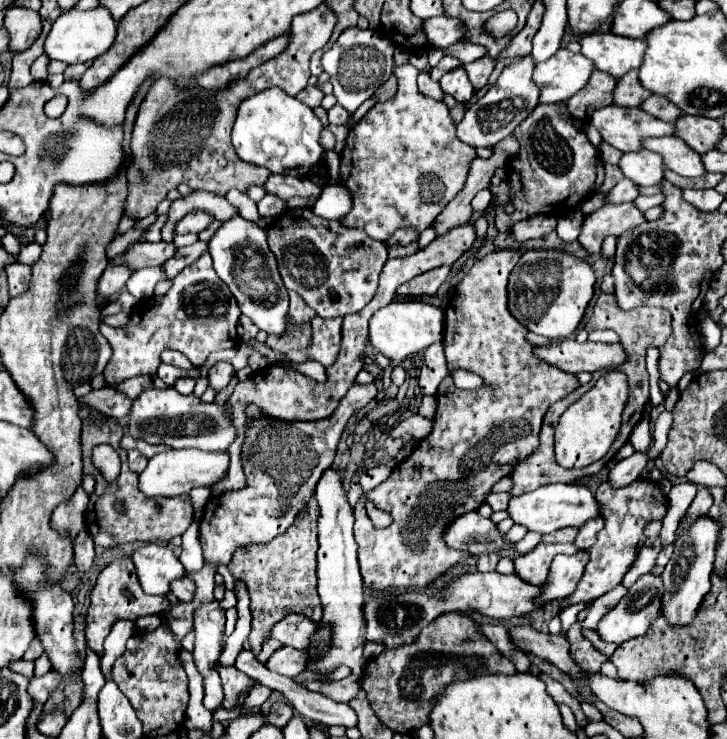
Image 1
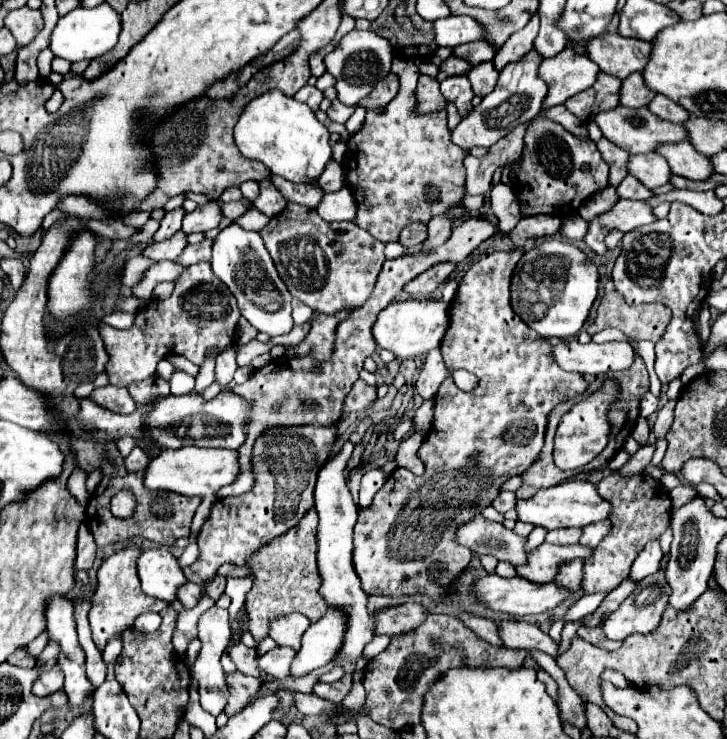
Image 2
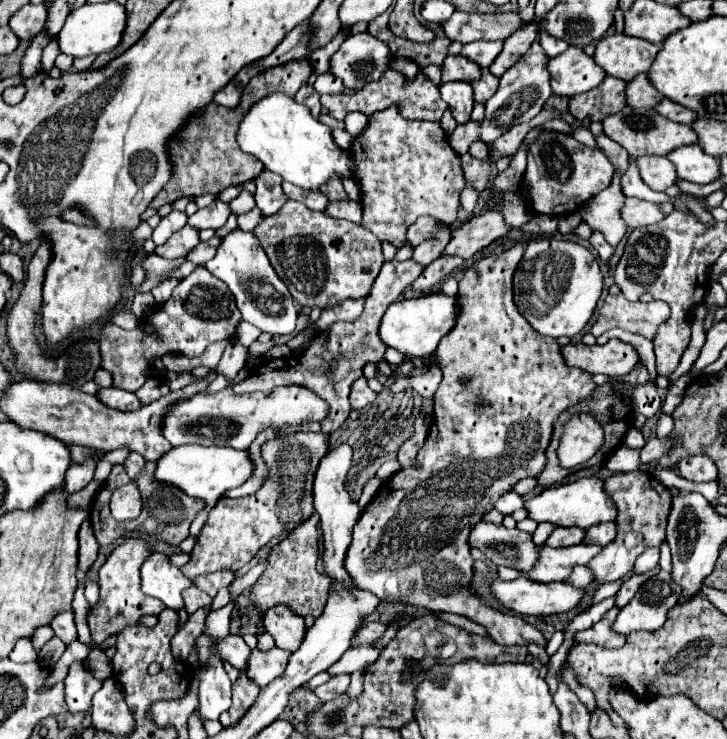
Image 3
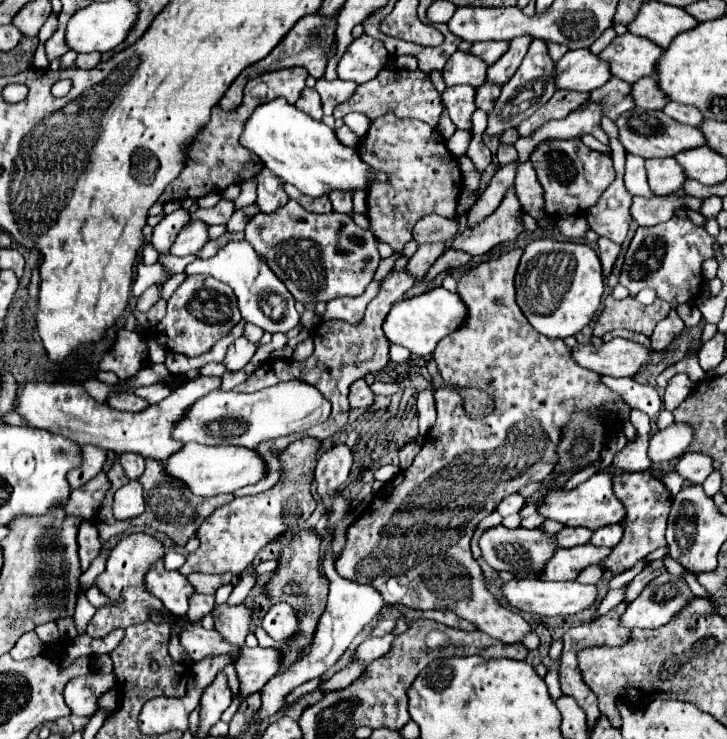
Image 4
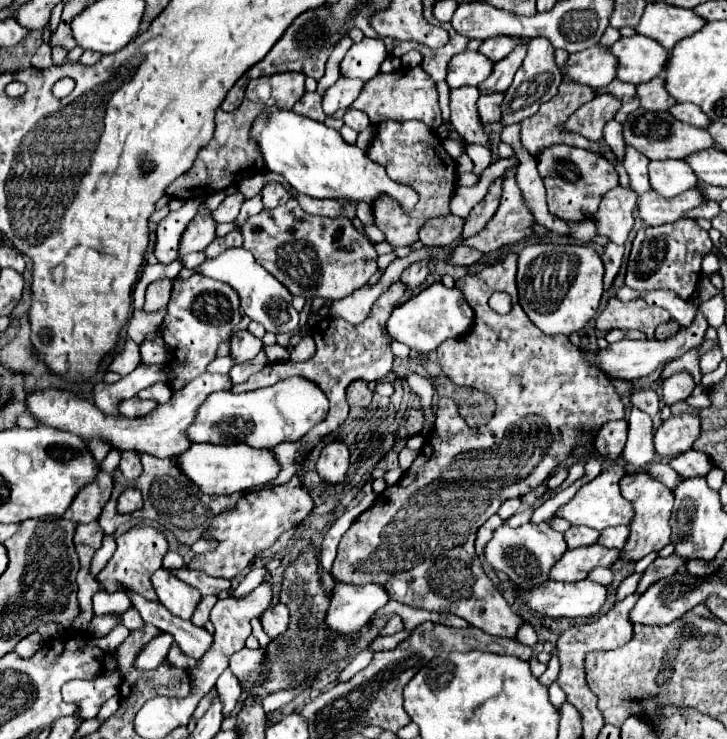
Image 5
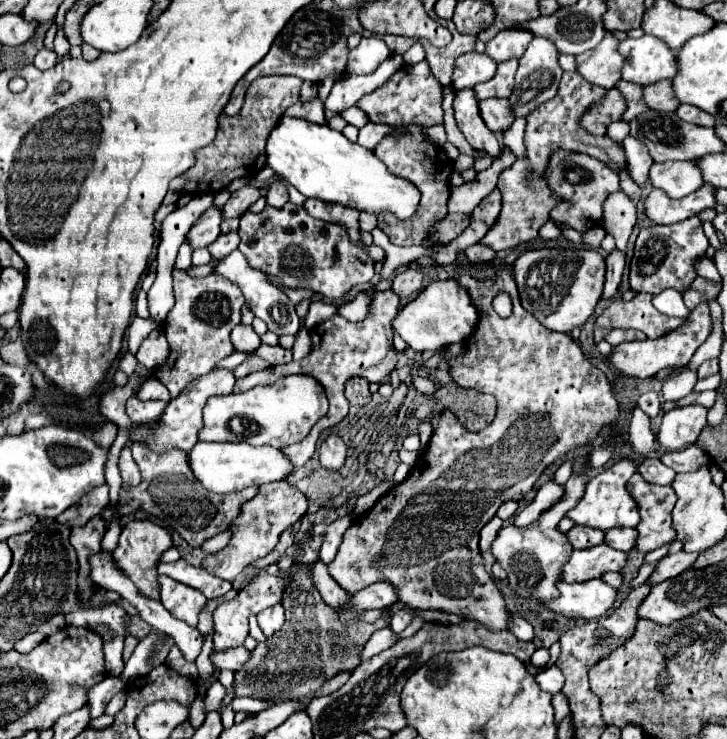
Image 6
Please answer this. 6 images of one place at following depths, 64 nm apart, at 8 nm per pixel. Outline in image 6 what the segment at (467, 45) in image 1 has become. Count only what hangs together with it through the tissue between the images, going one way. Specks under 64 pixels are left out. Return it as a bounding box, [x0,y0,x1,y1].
[486,28,534,62]

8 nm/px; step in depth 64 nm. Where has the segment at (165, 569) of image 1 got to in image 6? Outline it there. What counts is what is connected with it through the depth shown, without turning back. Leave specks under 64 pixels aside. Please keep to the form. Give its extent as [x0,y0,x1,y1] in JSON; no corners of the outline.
[158,576,208,628]

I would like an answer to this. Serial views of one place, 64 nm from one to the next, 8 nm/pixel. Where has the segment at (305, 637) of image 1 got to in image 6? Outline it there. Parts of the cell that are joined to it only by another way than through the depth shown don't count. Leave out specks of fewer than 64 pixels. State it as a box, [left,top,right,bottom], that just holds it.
[258,604,284,636]

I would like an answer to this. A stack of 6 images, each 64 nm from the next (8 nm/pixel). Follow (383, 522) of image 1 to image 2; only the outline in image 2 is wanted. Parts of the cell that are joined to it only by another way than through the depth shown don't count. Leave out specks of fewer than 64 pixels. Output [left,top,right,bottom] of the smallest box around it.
[358,470,386,508]

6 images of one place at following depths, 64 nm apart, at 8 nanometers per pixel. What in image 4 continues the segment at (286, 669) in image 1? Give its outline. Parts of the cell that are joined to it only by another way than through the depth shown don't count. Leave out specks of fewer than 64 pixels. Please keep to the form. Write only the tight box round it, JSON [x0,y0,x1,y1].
[222,648,280,722]

